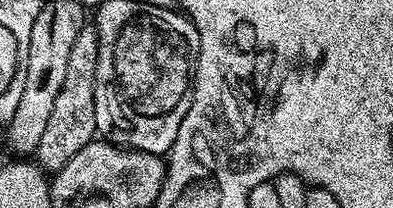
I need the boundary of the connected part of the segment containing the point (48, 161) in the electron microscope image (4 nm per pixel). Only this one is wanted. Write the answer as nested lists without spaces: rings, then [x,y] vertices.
[[[88,22],[72,45],[64,83],[60,86],[60,94],[52,105],[52,114],[48,117],[43,136],[40,137],[36,163],[47,174],[59,172],[64,166],[68,166],[75,154],[80,154],[80,150],[84,150],[88,142],[96,139],[96,66],[99,58],[100,38],[93,23]]]

